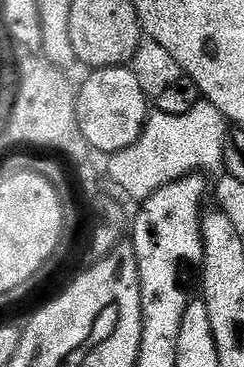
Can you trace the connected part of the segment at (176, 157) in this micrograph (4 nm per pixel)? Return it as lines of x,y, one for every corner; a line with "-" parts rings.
201,100
196,103
190,112
184,115
166,115
155,109
146,119
146,127
140,132
136,144
124,148
120,152
109,155
110,178
130,198
135,198
136,203
142,204
158,189
164,188
174,181
188,177
190,174
207,172
206,170
222,170
224,164
224,144
228,133
226,117
208,101

